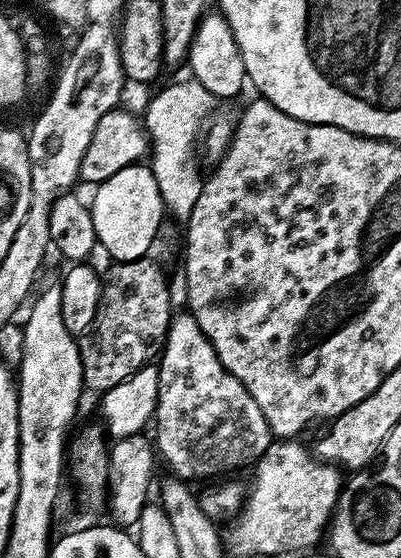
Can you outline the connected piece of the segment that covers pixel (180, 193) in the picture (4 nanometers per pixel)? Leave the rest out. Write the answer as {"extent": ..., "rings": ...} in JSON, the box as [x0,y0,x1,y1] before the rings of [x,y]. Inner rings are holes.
{"extent":[142,78,218,224],"rings":[[[187,78],[162,89],[148,104],[142,122],[150,143],[150,167],[161,192],[165,209],[180,224],[187,223],[193,213],[203,184],[194,158],[194,144],[199,141],[205,122],[215,113],[218,98],[195,78]]]}

